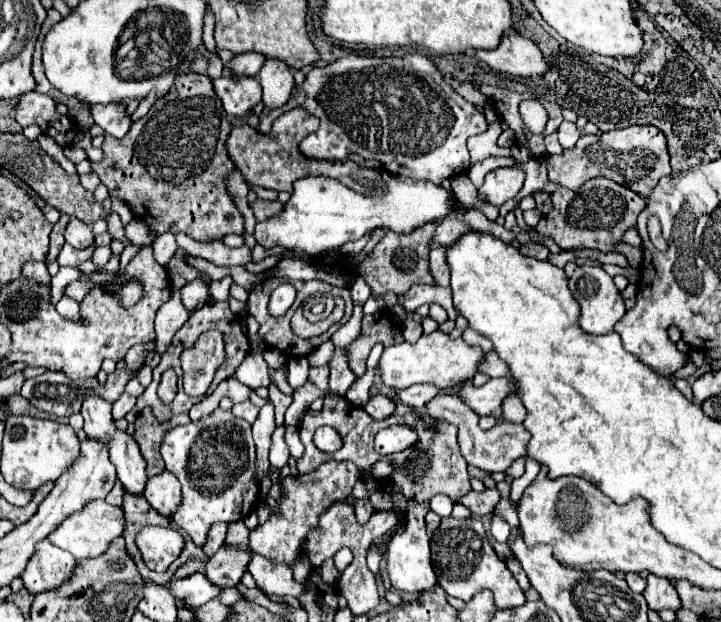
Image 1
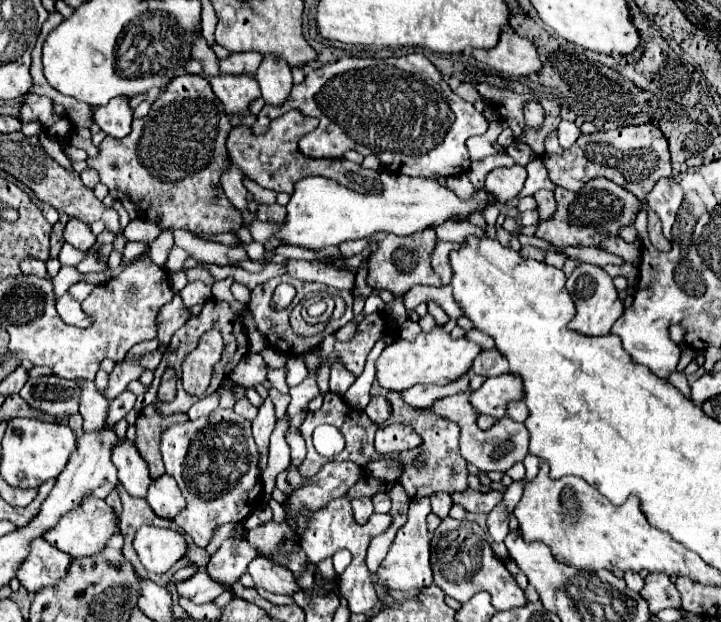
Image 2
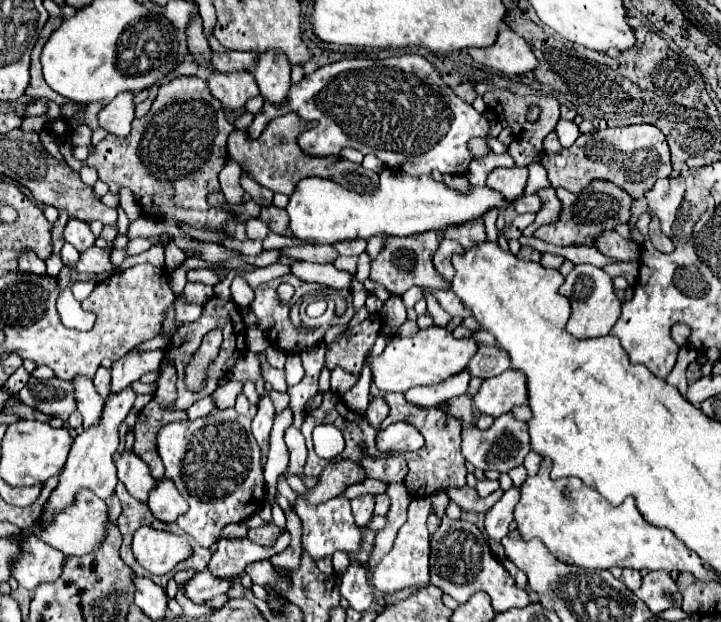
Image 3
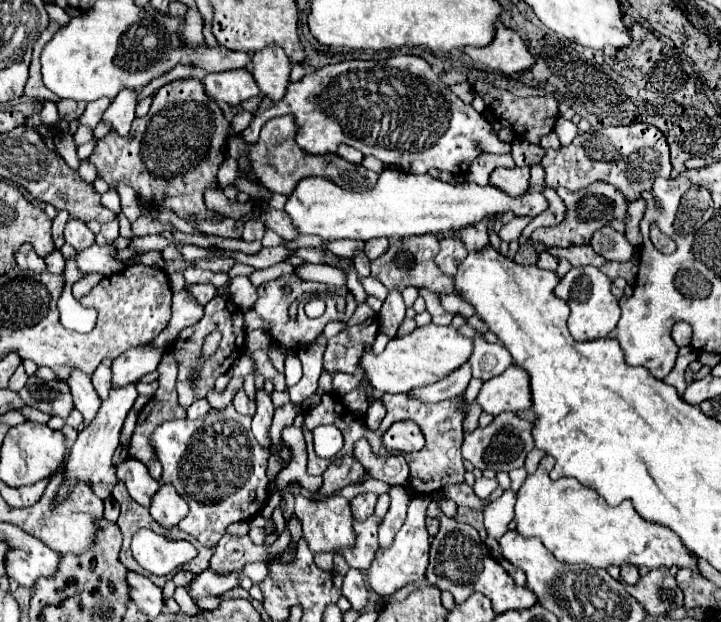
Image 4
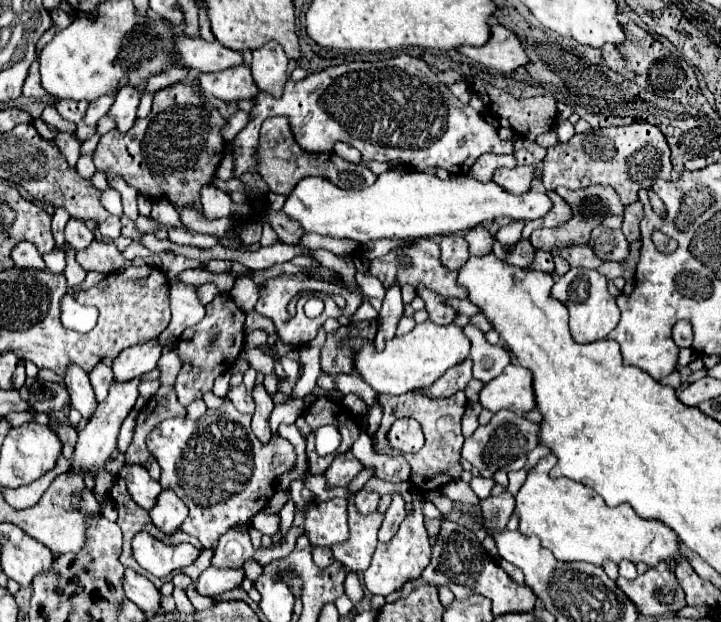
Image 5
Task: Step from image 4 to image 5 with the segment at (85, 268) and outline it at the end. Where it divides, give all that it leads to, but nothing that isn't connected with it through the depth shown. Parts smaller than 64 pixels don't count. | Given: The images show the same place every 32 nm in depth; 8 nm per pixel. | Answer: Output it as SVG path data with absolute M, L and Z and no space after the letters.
M94 240L88 248L76 252L76 262L86 272L96 270L96 272L102 272L106 276L114 274L114 272L122 272L122 270L132 266L132 262L126 260L114 244L104 244L98 240Z

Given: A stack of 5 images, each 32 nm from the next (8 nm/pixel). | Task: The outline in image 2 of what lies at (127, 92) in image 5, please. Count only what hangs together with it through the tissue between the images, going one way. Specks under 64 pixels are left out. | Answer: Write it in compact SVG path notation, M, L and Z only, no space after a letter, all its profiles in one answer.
M112 100L108 106L96 106L94 108L96 124L110 136L124 138L130 132L132 124L132 110L128 106L128 100Z

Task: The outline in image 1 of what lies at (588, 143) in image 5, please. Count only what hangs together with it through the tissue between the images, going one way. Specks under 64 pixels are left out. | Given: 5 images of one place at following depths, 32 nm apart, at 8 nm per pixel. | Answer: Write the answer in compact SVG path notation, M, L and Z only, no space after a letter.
M628 126L612 132L598 132L594 136L580 136L572 150L564 150L560 156L550 156L546 164L550 182L570 190L580 188L596 176L604 176L640 192L642 196L648 196L656 188L658 180L672 172L666 138L656 126Z

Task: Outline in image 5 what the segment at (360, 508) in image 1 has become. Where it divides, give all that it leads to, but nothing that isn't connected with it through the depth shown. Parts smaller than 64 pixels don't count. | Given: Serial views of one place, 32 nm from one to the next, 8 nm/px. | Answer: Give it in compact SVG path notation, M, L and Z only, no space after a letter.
M360 490L360 492L354 496L354 506L356 506L356 510L358 510L362 516L366 516L366 514L372 514L372 512L376 512L378 500L380 500L380 494L376 494L376 492L364 492L364 490Z

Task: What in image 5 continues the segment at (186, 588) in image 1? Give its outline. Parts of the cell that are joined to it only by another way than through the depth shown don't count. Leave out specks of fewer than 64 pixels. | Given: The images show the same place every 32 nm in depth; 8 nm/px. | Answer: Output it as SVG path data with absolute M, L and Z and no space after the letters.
M210 566L206 572L200 574L200 578L196 582L196 592L200 596L220 596L226 590L238 588L242 578L244 578L244 570L242 568L218 570L218 568Z

